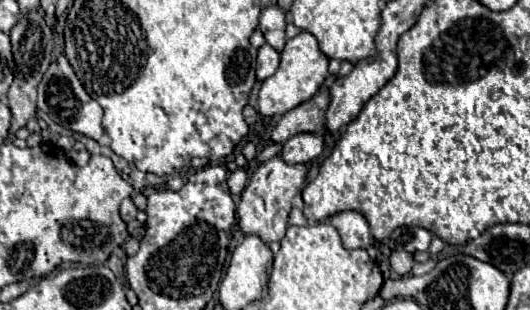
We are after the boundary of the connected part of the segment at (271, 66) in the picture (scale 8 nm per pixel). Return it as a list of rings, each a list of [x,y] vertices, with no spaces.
[[[265,44],[259,48],[257,54],[257,78],[259,80],[265,80],[267,76],[271,76],[280,63],[280,52],[271,48],[269,44]]]

